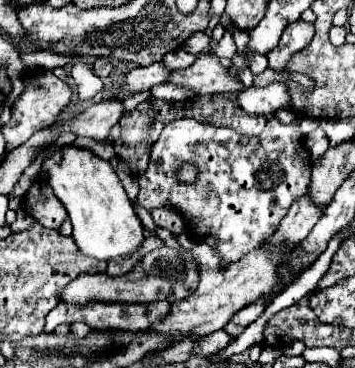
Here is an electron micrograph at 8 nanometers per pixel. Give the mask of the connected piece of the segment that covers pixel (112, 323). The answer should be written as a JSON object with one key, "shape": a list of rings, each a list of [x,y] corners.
{"shape":[[[157,301],[157,303],[145,303],[145,305],[119,305],[119,303],[93,303],[93,307],[73,307],[73,305],[65,305],[59,303],[53,311],[49,311],[47,315],[47,323],[45,323],[45,333],[51,333],[57,325],[61,323],[75,323],[75,321],[83,321],[87,323],[91,329],[121,329],[121,331],[145,331],[149,329],[153,323],[165,319],[171,313],[171,305],[165,301]]]}

